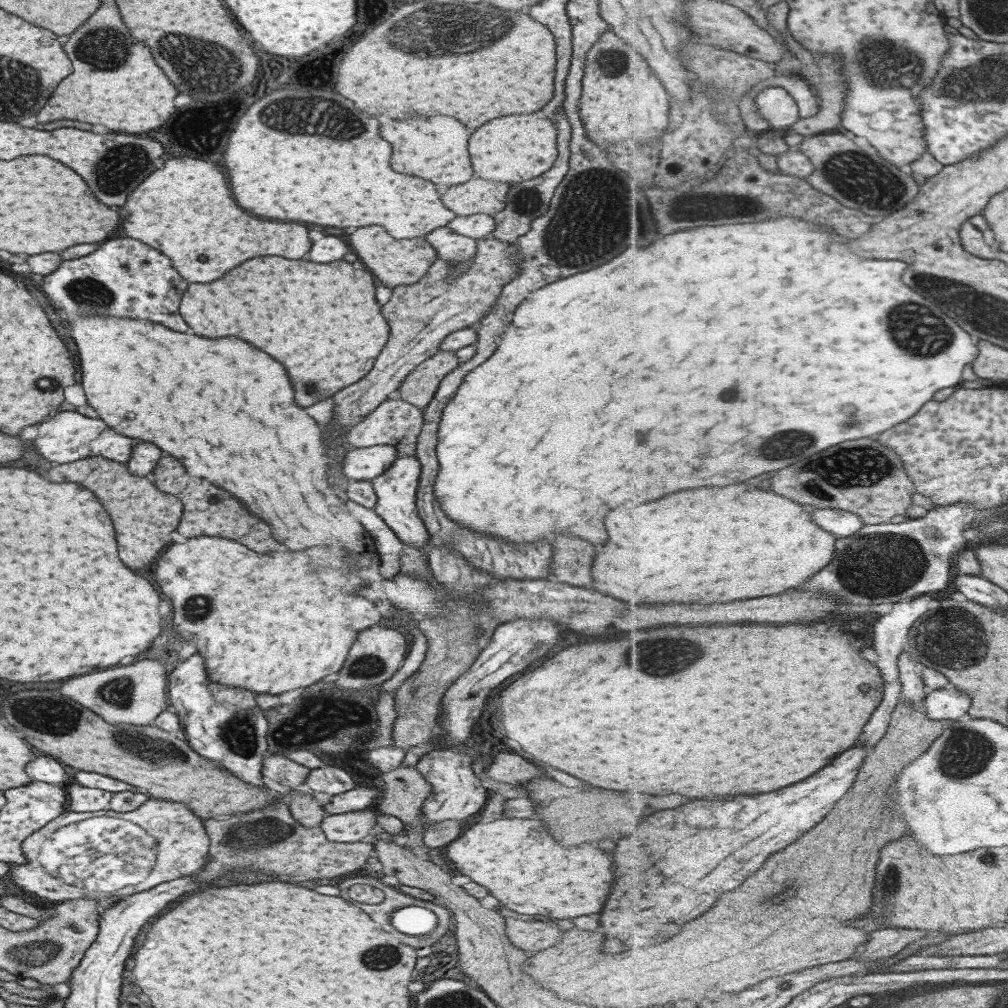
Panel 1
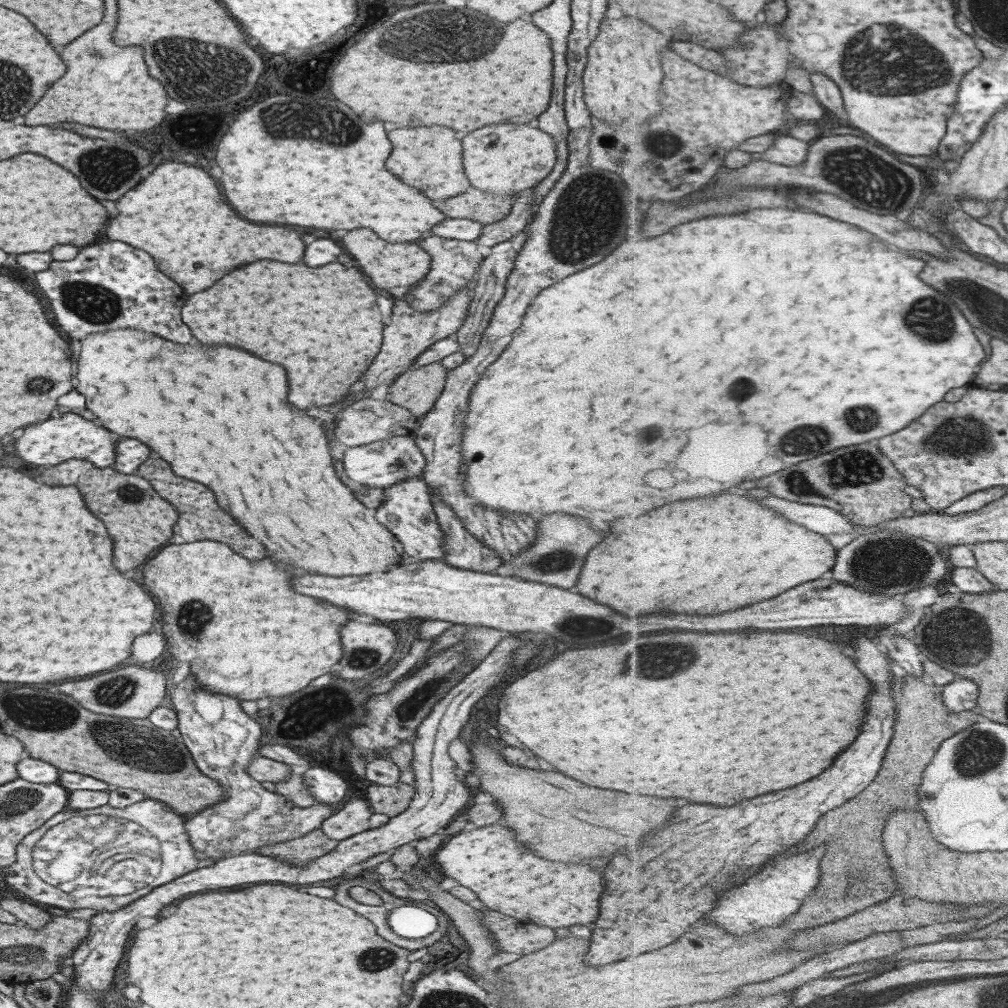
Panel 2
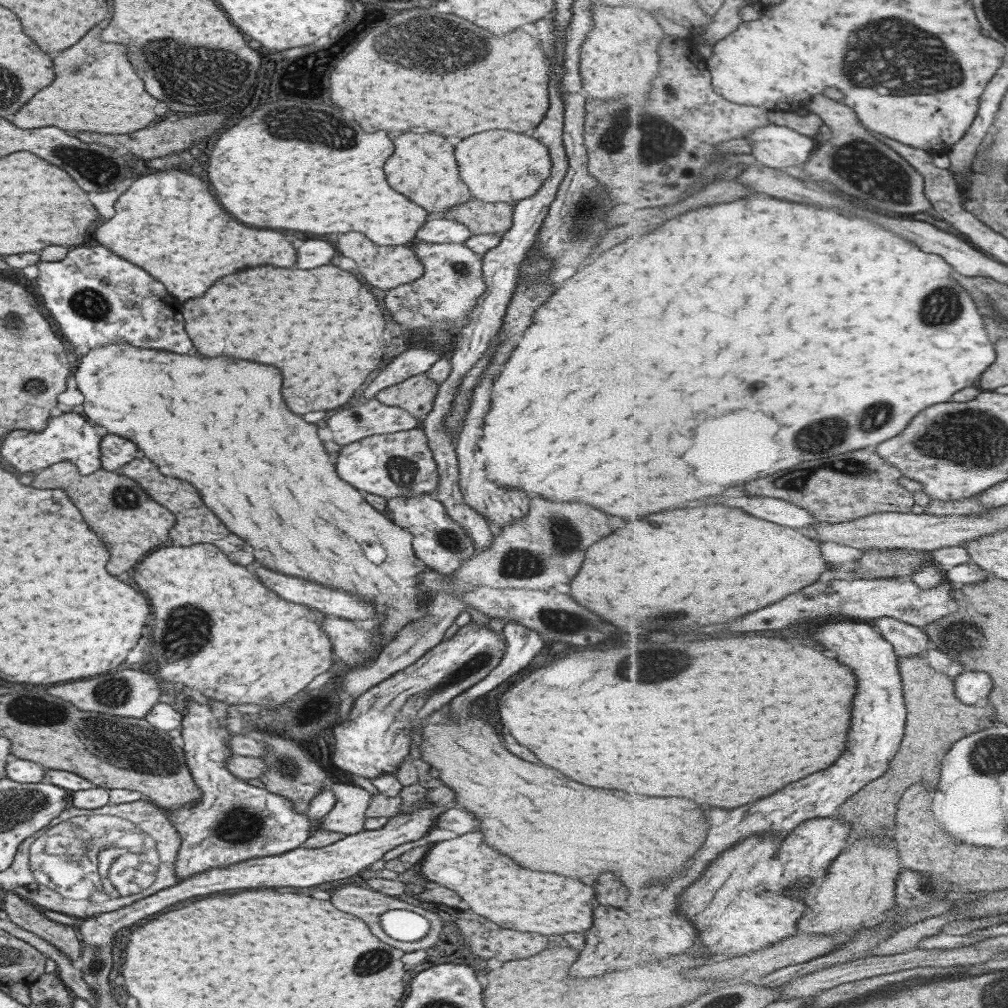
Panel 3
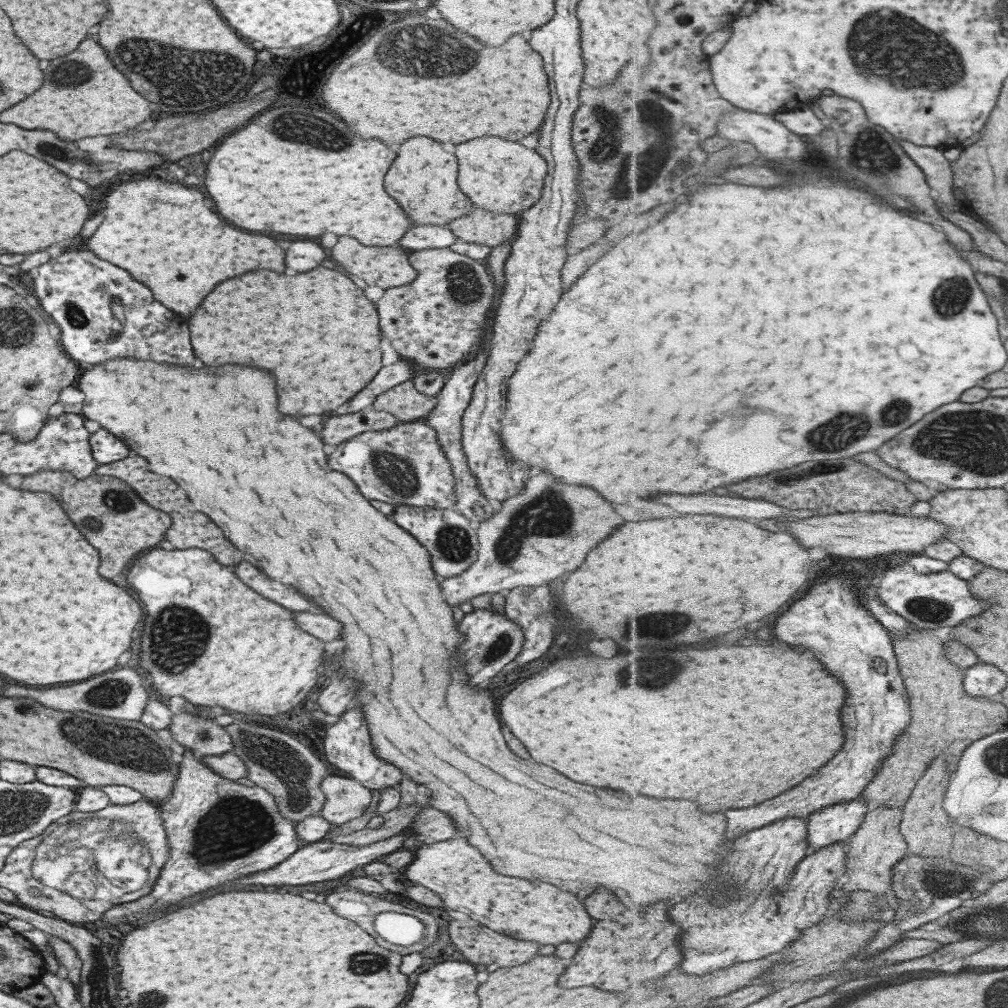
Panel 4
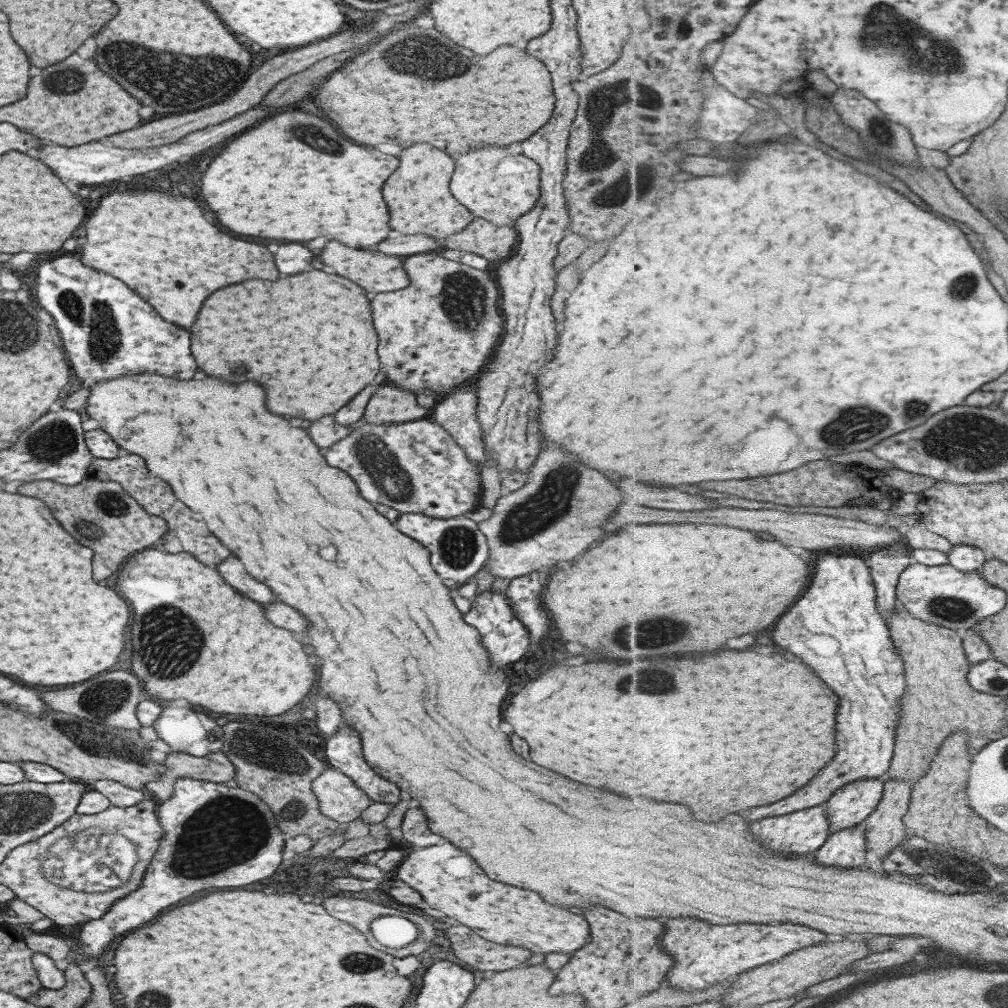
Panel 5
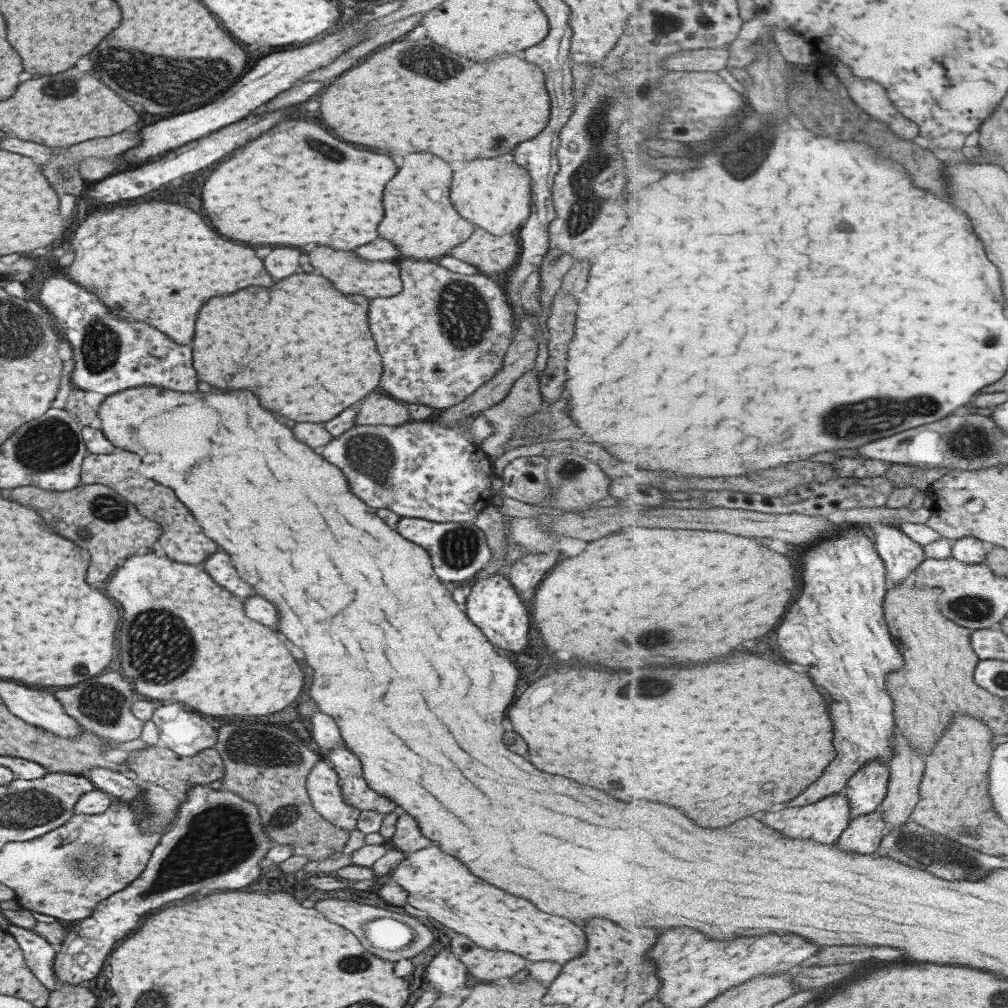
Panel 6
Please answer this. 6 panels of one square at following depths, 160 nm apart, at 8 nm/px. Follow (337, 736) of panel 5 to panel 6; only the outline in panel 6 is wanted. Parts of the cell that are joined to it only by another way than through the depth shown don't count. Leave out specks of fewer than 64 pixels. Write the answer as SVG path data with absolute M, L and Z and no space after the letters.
M341 744L335 746L326 754L325 762L337 775L337 786L347 806L358 811L373 811L377 814L387 814L395 808L391 800L373 792L362 777L360 762L350 750Z

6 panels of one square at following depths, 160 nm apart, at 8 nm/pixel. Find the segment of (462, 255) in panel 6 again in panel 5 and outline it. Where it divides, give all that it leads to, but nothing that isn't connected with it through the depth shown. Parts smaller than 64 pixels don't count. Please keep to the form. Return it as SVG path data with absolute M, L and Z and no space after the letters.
M474 218L463 230L444 240L445 249L473 252L487 262L507 259L514 251L517 234L513 226L495 226Z

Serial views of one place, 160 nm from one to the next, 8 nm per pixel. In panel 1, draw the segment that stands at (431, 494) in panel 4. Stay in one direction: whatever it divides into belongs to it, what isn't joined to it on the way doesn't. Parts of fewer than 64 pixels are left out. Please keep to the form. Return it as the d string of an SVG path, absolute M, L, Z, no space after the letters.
M391 445L356 448L344 454L343 474L352 481L373 481L387 470L398 457Z

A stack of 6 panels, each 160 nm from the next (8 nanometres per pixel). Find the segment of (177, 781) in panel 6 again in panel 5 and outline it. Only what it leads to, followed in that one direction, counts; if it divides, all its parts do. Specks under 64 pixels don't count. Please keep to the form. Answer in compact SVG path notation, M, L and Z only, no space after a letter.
M171 750L161 765L168 771L165 775L160 773L155 782L172 777L224 783L234 778L234 766L221 750L200 757Z

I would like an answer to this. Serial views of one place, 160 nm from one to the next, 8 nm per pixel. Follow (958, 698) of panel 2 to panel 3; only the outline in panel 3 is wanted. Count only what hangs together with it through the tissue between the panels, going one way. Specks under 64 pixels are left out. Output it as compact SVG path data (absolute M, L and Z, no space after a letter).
M967 671L956 679L956 695L968 705L982 704L987 701L994 689L994 680L981 671Z

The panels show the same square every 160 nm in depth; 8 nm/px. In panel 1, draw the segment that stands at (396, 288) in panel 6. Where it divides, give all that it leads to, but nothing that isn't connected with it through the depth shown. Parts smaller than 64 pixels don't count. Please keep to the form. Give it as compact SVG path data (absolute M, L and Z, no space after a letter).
M381 226L357 228L353 234L349 234L347 242L349 242L351 250L359 256L359 260L369 268L369 272L379 282L383 282L383 286L413 284L427 272L427 268L435 260L435 250L423 238L393 240L391 236L387 236L387 232Z

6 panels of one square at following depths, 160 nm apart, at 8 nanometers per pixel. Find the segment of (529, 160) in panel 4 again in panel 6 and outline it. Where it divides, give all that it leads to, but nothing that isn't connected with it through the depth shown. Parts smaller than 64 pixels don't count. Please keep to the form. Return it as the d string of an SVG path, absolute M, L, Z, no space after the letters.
M475 158L459 172L453 172L449 200L461 218L493 236L515 233L529 216L529 176L513 162L501 164L489 158Z

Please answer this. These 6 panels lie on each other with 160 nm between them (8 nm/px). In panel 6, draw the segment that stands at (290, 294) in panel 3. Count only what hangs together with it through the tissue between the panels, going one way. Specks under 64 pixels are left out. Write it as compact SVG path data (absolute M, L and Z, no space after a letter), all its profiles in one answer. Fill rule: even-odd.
M293 274L273 284L269 288L269 306L267 288L259 286L249 286L229 296L211 298L205 306L201 306L195 320L191 348L197 380L213 384L213 388L245 388L259 398L261 406L295 422L327 422L347 406L367 396L379 382L381 362L365 322L368 301L363 296L343 296L335 292L325 278L313 274ZM263 332L267 334L267 346L289 346L289 350L263 350ZM245 362L247 372L253 374L239 376L237 366L245 366Z

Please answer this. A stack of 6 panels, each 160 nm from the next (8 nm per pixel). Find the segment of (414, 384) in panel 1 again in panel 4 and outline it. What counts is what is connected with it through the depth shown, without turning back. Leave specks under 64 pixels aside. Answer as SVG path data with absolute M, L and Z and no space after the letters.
M404 380L382 392L371 404L373 410L387 412L400 422L422 420L436 405L436 398L419 393L412 380Z

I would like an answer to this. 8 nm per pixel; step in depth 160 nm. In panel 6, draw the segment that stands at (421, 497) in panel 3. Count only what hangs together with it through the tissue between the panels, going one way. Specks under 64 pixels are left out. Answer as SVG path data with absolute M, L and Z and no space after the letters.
M400 517L396 531L409 542L424 548L432 560L433 572L443 583L461 582L471 578L477 570L481 570L490 559L489 548L484 532L477 528L473 521L463 522L431 522L422 518Z

